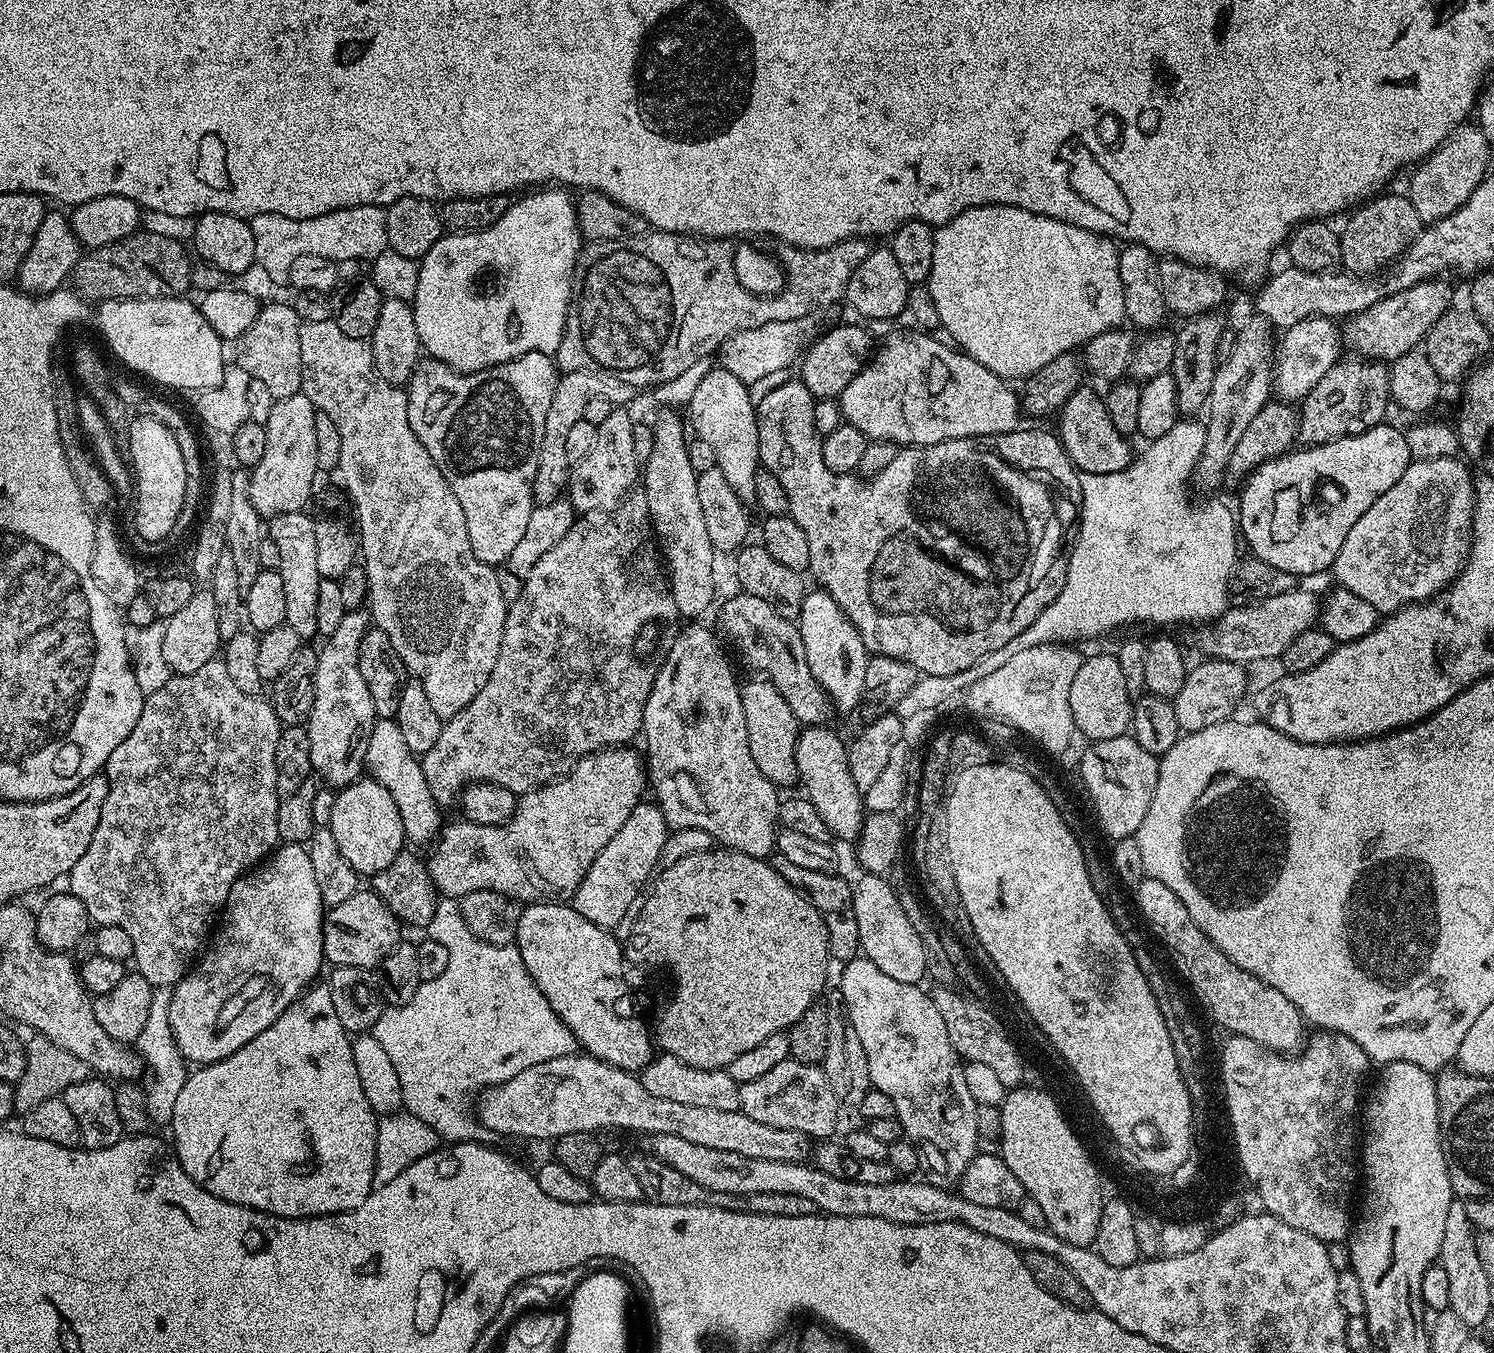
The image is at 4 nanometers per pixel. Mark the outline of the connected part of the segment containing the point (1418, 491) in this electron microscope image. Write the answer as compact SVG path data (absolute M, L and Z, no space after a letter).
M1453 457L1413 460L1406 474L1402 474L1402 478L1398 478L1398 482L1394 482L1394 486L1358 518L1358 522L1354 522L1350 534L1346 534L1346 542L1342 542L1342 550L1338 550L1338 558L1334 558L1330 569L1331 575L1336 575L1335 583L1370 602L1380 614L1397 612L1405 604L1419 604L1444 591L1463 570L1468 545L1472 543L1476 486L1474 476L1468 473L1463 462L1463 459Z

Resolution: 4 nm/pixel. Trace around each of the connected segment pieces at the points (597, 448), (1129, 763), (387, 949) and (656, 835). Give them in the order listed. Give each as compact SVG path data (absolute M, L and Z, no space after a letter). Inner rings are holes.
M614 410L603 422L597 424L598 439L586 454L571 469L566 496L580 512L604 512L616 507L638 480L638 465L634 458L634 420L624 410Z
M1131 734L1093 740L1084 748L1078 765L1078 773L1084 779L1082 788L1093 800L1094 810L1099 811L1109 841L1135 836L1140 829L1142 818L1146 818L1146 810L1150 810L1154 798L1154 786L1158 786L1159 769L1159 759L1152 756L1150 750L1142 750Z
M358 890L346 898L346 902L338 902L338 906L328 908L324 917L324 959L329 965L337 964L340 968L372 968L380 966L384 959L401 942L402 925L391 910L371 890Z
M641 802L638 806L634 806L634 810L630 810L630 818L622 822L622 830L618 830L618 834L614 834L614 838L606 842L602 854L598 854L590 870L586 870L586 878L582 878L582 882L576 887L575 896L571 897L571 907L575 908L578 914L582 914L586 922L594 922L594 926L599 928L616 930L624 919L625 921L629 919L638 897L653 879L669 831L659 804ZM632 903L634 903L633 908ZM628 911L630 911L629 916Z

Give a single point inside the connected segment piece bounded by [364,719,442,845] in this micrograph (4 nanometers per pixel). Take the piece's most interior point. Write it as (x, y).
(388, 760)

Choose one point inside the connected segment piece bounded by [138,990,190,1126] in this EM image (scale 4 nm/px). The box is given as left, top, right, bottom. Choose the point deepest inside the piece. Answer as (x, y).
(157, 1046)

